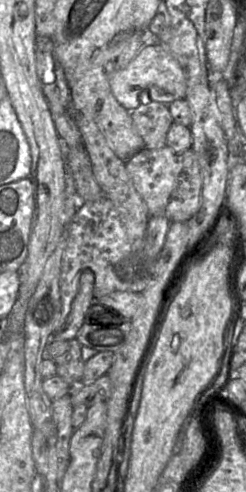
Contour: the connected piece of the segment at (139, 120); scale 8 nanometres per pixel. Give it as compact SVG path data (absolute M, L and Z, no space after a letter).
M150 102L130 112L133 124L144 141L144 148L160 149L166 146L166 137L173 123L166 104Z

